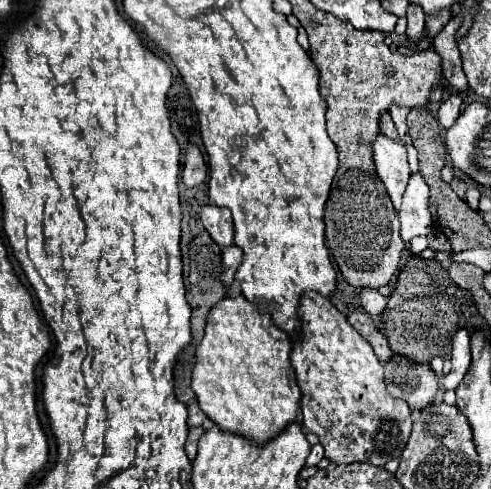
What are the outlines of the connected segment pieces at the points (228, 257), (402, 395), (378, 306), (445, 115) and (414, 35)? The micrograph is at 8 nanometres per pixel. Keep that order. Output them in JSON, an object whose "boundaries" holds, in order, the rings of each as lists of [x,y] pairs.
{"boundaries":[[[[231,245],[231,247],[223,249],[223,265],[225,265],[223,281],[225,281],[225,285],[233,283],[233,275],[239,269],[241,261],[243,261],[243,251],[237,245]]],[[[395,353],[385,363],[387,393],[409,403],[411,409],[425,409],[433,403],[437,393],[437,377],[429,365],[411,361]]],[[[363,289],[361,291],[361,305],[369,315],[379,315],[387,305],[387,297],[383,297],[375,289]]],[[[453,93],[445,101],[441,101],[441,107],[439,107],[439,113],[437,115],[439,115],[439,123],[445,129],[449,129],[457,121],[457,117],[461,113],[461,103],[463,103],[463,99],[457,93]]],[[[409,5],[407,7],[407,31],[405,35],[409,39],[419,39],[423,35],[423,25],[425,25],[425,15],[421,13],[421,9],[417,9],[417,5]]]]}

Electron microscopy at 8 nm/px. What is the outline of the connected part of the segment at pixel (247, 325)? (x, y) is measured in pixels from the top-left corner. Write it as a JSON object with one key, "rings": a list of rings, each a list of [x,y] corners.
{"rings":[[[243,295],[219,301],[209,313],[205,337],[197,347],[197,365],[193,371],[191,389],[197,395],[199,407],[221,431],[247,437],[257,445],[265,445],[265,441],[277,437],[285,429],[285,425],[295,423],[299,415],[297,411],[303,393],[297,385],[293,367],[289,363],[289,353],[291,353],[289,335],[273,325],[267,311],[259,311]]]}

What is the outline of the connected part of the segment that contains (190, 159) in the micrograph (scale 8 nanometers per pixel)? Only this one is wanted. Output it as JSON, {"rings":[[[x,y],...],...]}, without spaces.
{"rings":[[[191,145],[185,153],[185,161],[183,161],[183,173],[181,173],[181,179],[185,183],[185,187],[199,187],[205,183],[207,179],[207,165],[205,165],[205,159],[201,155],[201,151]]]}

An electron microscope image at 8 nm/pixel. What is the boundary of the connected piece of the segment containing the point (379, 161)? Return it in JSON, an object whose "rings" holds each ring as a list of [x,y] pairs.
{"rings":[[[379,133],[373,143],[373,161],[375,161],[375,171],[379,179],[385,183],[387,193],[399,211],[401,207],[401,197],[405,193],[407,181],[409,181],[409,165],[407,165],[407,149],[401,141],[389,139],[383,133]]]}

